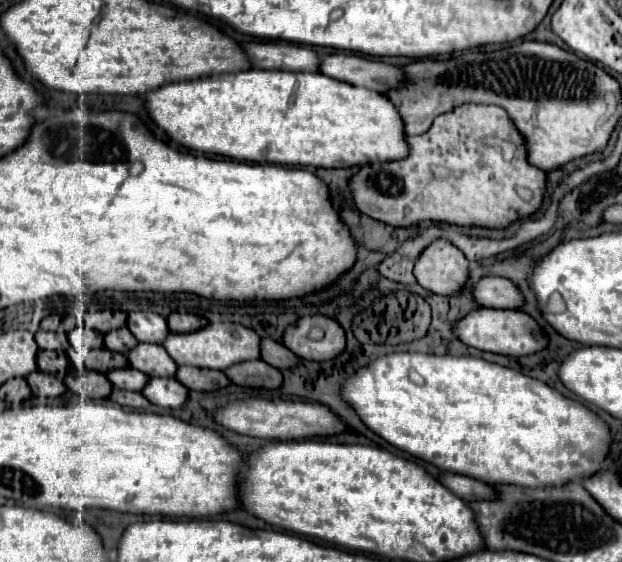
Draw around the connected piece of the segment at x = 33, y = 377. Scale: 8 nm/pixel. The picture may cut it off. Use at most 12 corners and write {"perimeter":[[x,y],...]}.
{"perimeter":[[34,372],[26,380],[38,398],[66,392],[54,374]]}

